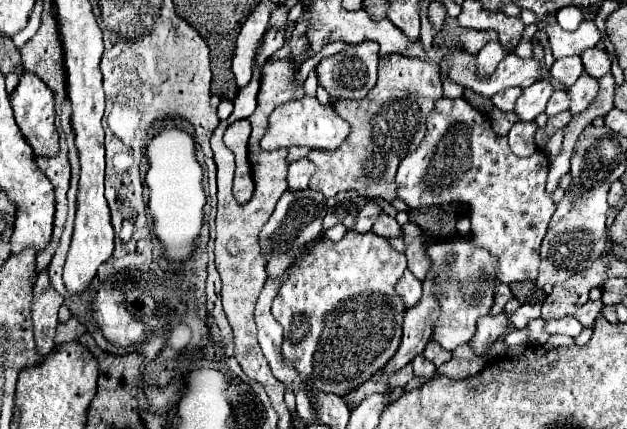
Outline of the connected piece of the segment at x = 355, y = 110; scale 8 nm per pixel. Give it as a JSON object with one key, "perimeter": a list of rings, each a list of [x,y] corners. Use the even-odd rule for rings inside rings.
{"perimeter":[[[402,55],[382,57],[378,65],[378,83],[364,99],[334,103],[336,113],[350,123],[352,131],[334,153],[310,151],[310,161],[316,165],[310,189],[322,191],[324,197],[356,189],[366,197],[394,201],[398,197],[394,183],[396,169],[400,161],[422,143],[426,135],[426,117],[442,95],[442,81],[434,63]]]}

